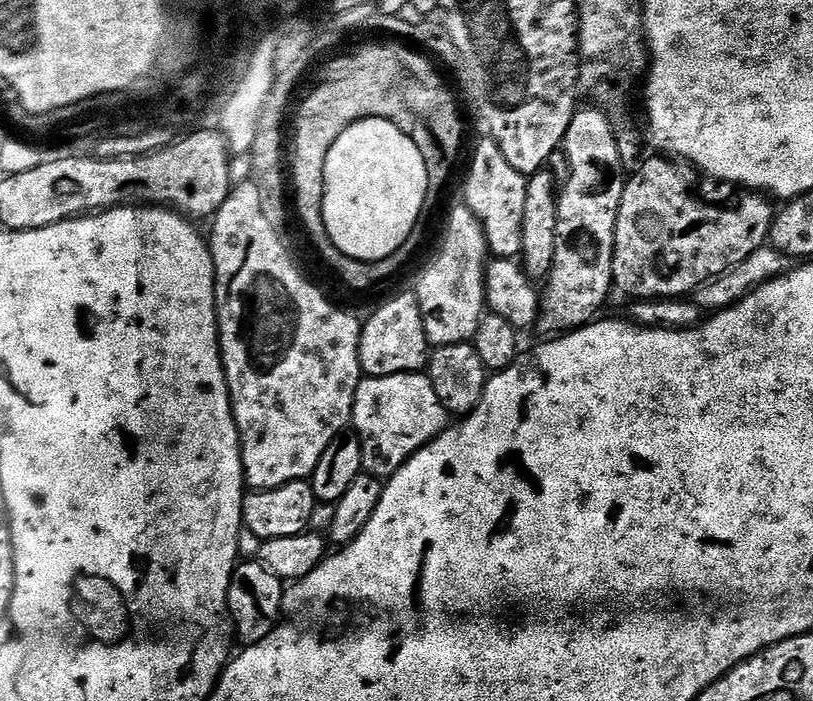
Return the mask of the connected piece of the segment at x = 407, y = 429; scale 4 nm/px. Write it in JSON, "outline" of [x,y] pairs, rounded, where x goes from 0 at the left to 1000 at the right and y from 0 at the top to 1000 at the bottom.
{"outline":[[[501,531],[483,536],[455,536],[444,541],[433,586],[432,609],[443,626],[446,672],[454,679],[476,682],[494,666],[509,646],[552,609],[554,591],[544,579],[525,534]]]}

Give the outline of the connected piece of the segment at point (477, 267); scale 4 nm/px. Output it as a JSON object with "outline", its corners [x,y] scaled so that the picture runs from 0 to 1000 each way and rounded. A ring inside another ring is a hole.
{"outline":[[[566,288],[551,308],[551,332],[536,359],[536,367],[522,382],[522,389],[512,399],[509,421],[519,442],[519,465],[524,471],[524,482],[533,498],[560,491],[574,491],[584,486],[590,458],[598,449],[595,425],[595,385],[603,369],[598,334],[584,305],[576,292]]]}

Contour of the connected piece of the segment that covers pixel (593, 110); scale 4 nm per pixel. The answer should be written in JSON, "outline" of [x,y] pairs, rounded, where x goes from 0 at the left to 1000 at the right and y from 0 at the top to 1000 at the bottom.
{"outline":[[[722,151],[723,154],[715,153],[707,163],[706,168],[701,174],[701,185],[696,185],[696,197],[694,198],[691,207],[691,223],[695,223],[699,227],[699,258],[692,258],[691,270],[686,277],[686,345],[681,345],[681,374],[684,378],[679,382],[678,391],[672,395],[672,404],[668,407],[670,411],[667,411],[667,427],[664,429],[664,449],[662,452],[662,468],[665,468],[667,472],[674,474],[669,476],[692,476],[696,474],[705,474],[707,468],[716,468],[720,462],[727,462],[729,456],[734,455],[739,449],[738,438],[748,428],[748,421],[754,421],[755,407],[753,404],[753,387],[755,385],[755,340],[758,338],[758,324],[760,322],[760,300],[765,294],[765,277],[768,275],[768,265],[770,261],[770,240],[769,230],[763,225],[763,215],[760,214],[760,203],[758,201],[758,183],[755,181],[754,173],[749,171],[748,161],[738,158],[737,154],[732,151]]]}

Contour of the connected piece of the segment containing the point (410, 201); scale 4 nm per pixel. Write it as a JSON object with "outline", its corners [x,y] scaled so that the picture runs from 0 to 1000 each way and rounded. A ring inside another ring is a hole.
{"outline":[[[450,168],[435,174],[406,208],[399,238],[399,292],[396,305],[401,317],[403,338],[423,365],[456,374],[469,371],[485,357],[503,347],[507,330],[522,302],[522,290],[528,290],[524,231],[519,231],[519,214],[490,180],[470,168]]]}

